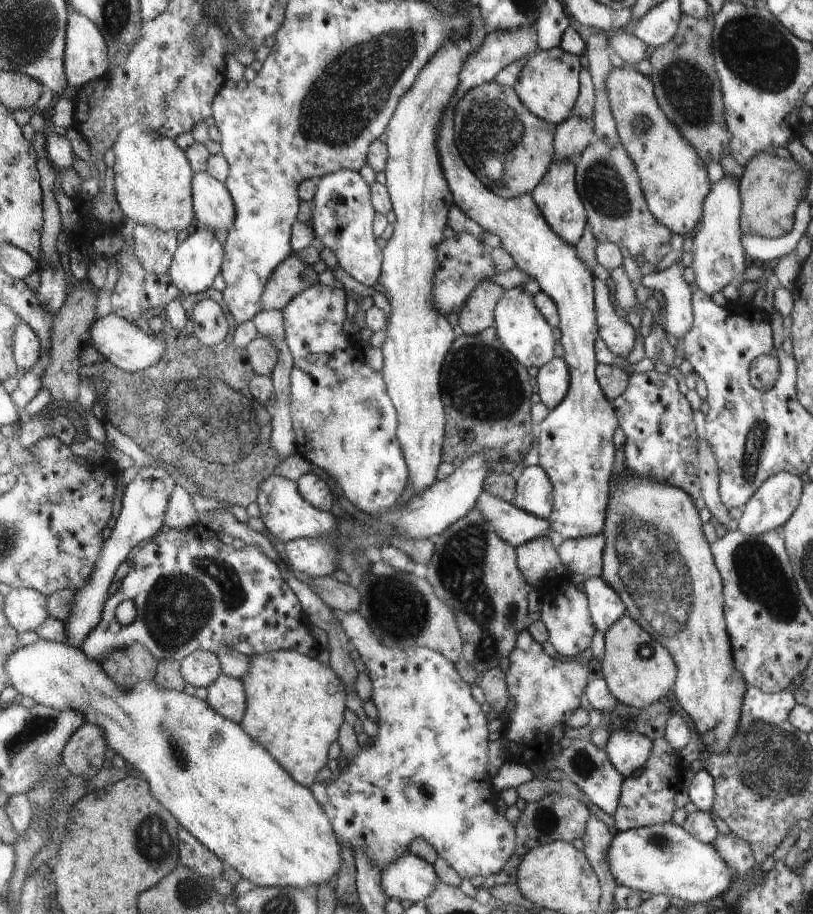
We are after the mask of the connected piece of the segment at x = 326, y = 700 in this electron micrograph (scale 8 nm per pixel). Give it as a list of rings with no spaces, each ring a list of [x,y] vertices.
[[[278,650],[258,654],[250,660],[250,670],[244,676],[244,686],[248,686],[248,718],[244,718],[242,723],[244,730],[261,743],[296,782],[310,788],[316,782],[320,768],[326,766],[328,748],[338,738],[338,728],[342,726],[347,690],[339,675],[330,666],[300,651]]]

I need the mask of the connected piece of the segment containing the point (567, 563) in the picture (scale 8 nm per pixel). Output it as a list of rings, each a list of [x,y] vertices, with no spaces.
[[[603,533],[563,541],[558,550],[566,574],[582,574],[590,579],[601,577],[606,546],[607,540]]]

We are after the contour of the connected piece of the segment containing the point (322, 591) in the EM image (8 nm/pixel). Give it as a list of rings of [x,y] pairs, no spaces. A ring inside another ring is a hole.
[[[333,576],[306,578],[307,585],[326,603],[326,606],[340,612],[358,611],[362,595],[355,589],[355,583],[345,584]]]

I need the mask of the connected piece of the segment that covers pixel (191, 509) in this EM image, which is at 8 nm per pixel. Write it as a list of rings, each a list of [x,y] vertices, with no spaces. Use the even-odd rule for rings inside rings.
[[[176,485],[172,495],[171,509],[167,512],[167,524],[172,529],[199,527],[200,512],[194,506],[191,492],[183,485]]]

